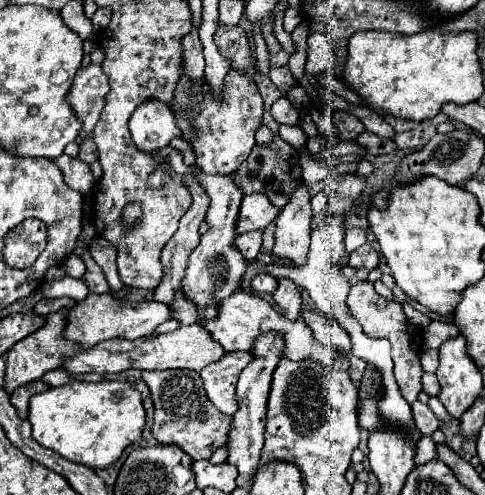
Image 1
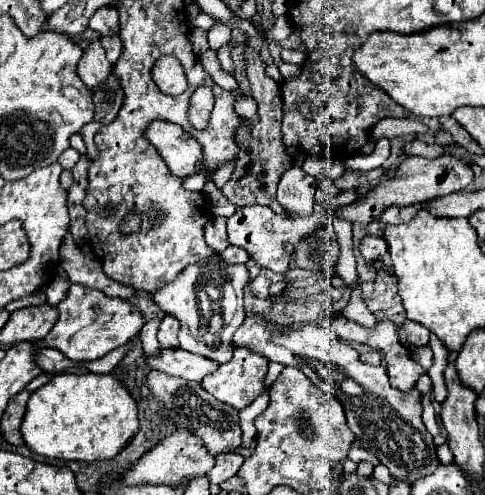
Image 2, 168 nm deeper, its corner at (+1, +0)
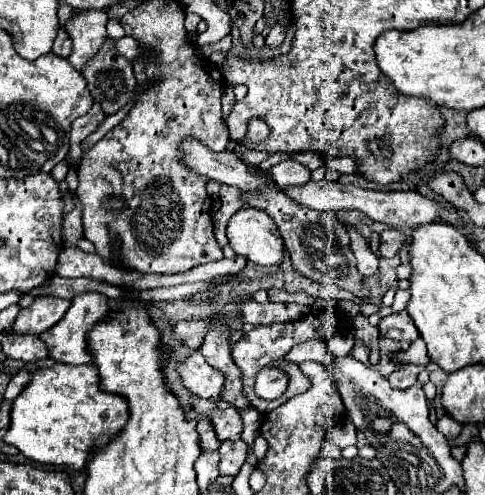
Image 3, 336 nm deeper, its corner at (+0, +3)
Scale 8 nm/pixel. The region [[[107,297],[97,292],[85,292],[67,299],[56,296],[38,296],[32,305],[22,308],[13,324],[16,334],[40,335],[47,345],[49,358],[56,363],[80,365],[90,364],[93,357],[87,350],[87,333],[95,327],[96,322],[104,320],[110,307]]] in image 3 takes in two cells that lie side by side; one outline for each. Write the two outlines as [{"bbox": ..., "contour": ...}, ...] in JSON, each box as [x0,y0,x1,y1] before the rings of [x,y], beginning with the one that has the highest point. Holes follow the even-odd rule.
[{"bbox":[40,292,110,365],"contour":[[[85,292],[72,298],[71,306],[65,313],[65,317],[58,324],[40,334],[41,341],[47,345],[49,358],[55,360],[56,363],[71,365],[92,363],[93,357],[87,350],[87,333],[95,327],[96,322],[107,317],[110,311],[107,300],[105,295],[97,292]]]},{"bbox":[12,296,72,335],"contour":[[[38,296],[32,305],[20,309],[12,329],[16,334],[40,335],[65,317],[71,303],[72,299]]]}]

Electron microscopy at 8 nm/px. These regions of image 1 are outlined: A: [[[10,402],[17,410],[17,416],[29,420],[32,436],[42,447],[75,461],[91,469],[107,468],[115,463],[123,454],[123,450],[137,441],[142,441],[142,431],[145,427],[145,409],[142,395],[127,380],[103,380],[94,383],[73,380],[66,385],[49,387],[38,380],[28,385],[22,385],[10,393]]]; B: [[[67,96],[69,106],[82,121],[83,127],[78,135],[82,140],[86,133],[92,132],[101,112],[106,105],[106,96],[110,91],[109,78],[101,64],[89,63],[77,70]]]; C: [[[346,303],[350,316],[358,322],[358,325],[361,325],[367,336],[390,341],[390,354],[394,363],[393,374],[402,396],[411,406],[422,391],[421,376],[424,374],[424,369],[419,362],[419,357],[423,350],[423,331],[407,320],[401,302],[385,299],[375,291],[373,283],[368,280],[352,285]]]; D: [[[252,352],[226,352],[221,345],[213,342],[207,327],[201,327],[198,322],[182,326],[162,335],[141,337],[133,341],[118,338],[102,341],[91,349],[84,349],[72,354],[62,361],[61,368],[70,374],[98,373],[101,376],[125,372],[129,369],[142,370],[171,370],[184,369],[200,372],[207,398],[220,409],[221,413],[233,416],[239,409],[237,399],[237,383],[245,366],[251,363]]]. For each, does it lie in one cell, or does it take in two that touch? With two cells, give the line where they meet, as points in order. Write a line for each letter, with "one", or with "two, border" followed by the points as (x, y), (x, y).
A: two, border (48, 388), (35, 393), (29, 399), (28, 419)
B: one
C: one
D: two, border (225, 351), (219, 360), (215, 363), (207, 364), (200, 372)

